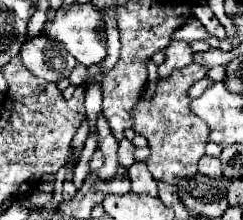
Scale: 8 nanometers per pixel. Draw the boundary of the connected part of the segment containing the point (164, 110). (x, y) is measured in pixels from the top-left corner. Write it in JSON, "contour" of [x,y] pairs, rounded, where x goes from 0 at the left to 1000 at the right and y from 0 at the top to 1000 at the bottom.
{"contour":[[[778,291],[745,318],[712,318],[704,345],[654,382],[638,445],[613,473],[572,464],[547,500],[556,536],[547,591],[613,636],[621,709],[605,718],[605,755],[638,818],[728,836],[745,809],[811,791],[811,736],[844,700],[844,655],[860,645],[860,582],[827,536],[811,536],[786,509],[778,491],[786,445],[770,436],[770,400],[794,373],[827,364],[844,336],[852,309],[819,291]]]}

